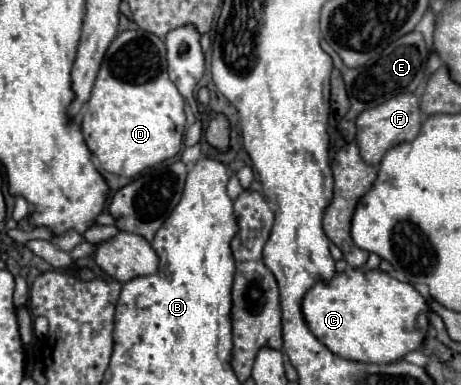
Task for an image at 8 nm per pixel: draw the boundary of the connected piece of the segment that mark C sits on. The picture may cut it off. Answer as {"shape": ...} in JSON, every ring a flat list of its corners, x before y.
{"shape":[[346,269,346,273,334,275,328,281,316,283,302,303,304,319,310,331,336,355,362,363,394,363,418,349,428,331,430,307,426,299,410,285,402,283,380,269]]}

